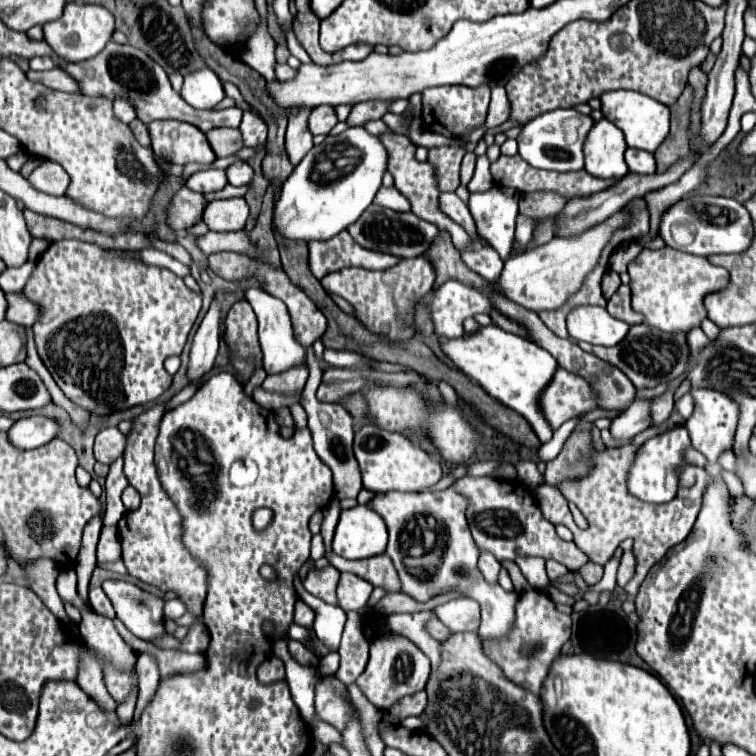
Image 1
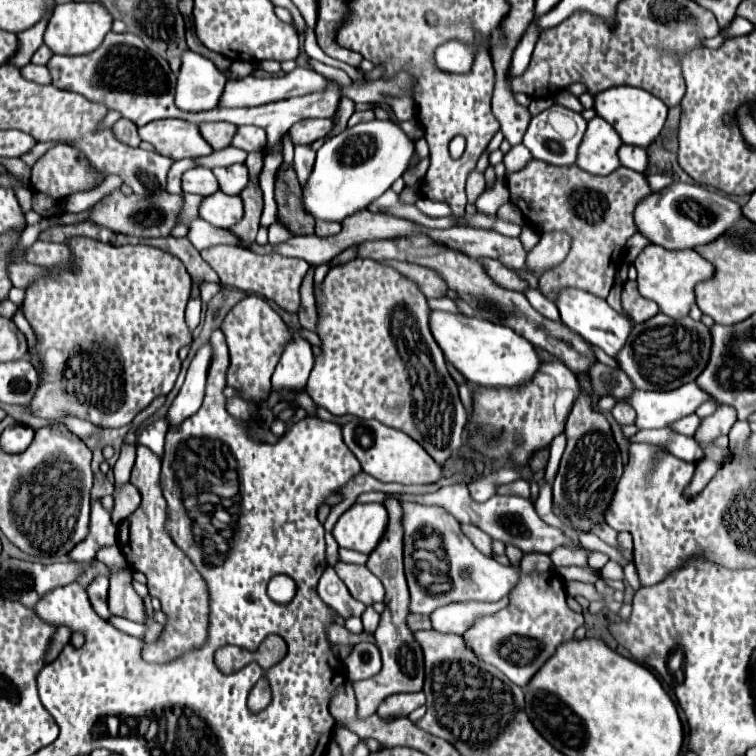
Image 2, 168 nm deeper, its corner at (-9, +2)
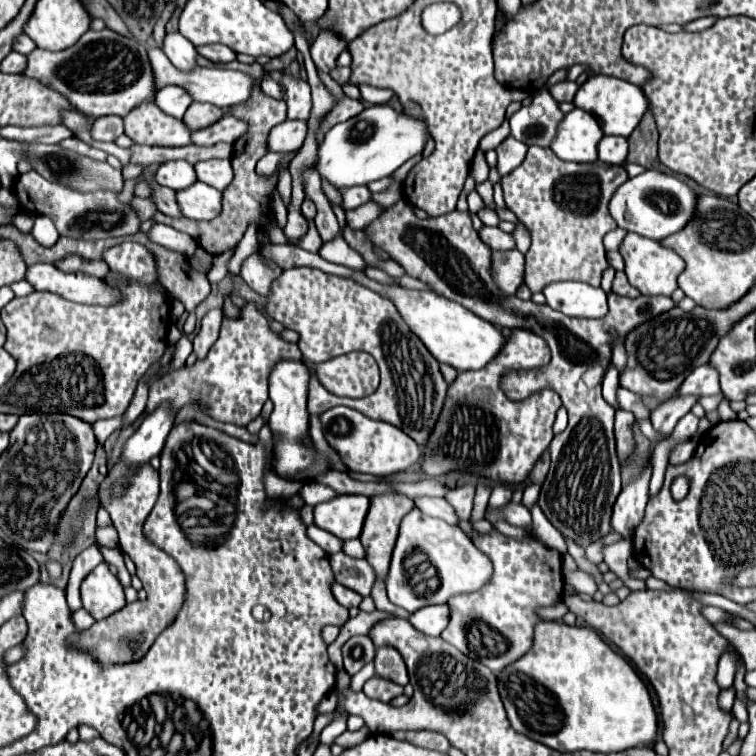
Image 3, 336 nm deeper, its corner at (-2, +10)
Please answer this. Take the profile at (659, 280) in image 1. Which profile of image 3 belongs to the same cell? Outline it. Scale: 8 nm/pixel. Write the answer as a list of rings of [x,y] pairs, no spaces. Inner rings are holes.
[[[627,233],[619,245],[619,253],[623,255],[629,283],[643,295],[671,295],[677,289],[677,277],[685,269],[685,261],[675,251],[659,245],[653,239],[645,239],[637,233]]]

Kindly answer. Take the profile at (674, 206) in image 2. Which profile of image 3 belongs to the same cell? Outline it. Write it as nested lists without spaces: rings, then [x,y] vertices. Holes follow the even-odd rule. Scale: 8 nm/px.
[[[649,169],[637,177],[627,179],[623,185],[617,187],[609,201],[609,213],[621,229],[659,241],[677,233],[689,223],[695,213],[695,203],[697,195],[683,181],[673,175]]]

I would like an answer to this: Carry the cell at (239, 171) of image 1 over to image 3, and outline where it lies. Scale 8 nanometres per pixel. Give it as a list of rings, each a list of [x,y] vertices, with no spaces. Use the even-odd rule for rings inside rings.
[[[209,159],[195,163],[195,173],[197,173],[197,181],[207,183],[219,191],[223,191],[233,179],[233,169],[229,159]]]

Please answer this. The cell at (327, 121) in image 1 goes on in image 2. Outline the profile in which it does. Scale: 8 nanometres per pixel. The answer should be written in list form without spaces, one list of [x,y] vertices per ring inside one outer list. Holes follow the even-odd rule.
[[[304,119],[292,125],[290,135],[294,145],[310,145],[316,139],[324,139],[332,133],[334,119]]]

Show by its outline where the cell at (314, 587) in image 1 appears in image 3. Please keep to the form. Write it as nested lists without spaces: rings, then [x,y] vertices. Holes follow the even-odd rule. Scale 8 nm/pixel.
[[[339,583],[333,585],[333,595],[335,595],[335,599],[337,599],[343,607],[347,607],[347,609],[359,607],[359,603],[361,603],[361,599],[363,599],[359,593],[353,593],[351,589],[347,589],[347,587],[339,585]]]

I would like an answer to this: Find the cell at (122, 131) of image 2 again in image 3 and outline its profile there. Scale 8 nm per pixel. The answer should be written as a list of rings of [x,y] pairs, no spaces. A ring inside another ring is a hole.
[[[117,115],[99,117],[91,127],[91,137],[97,141],[115,141],[119,135],[123,135],[123,119]]]

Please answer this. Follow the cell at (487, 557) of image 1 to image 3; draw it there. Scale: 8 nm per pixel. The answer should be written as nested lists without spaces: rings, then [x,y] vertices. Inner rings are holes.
[[[417,497],[415,507],[421,509],[421,513],[425,513],[429,517],[439,517],[439,519],[451,523],[451,525],[459,523],[453,507],[445,499],[439,499],[439,497]]]

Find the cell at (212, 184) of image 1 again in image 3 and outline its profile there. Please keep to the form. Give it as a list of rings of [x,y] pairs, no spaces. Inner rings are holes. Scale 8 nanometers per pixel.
[[[167,161],[157,167],[155,181],[173,191],[179,191],[193,185],[197,181],[197,175],[193,165],[187,161]]]

